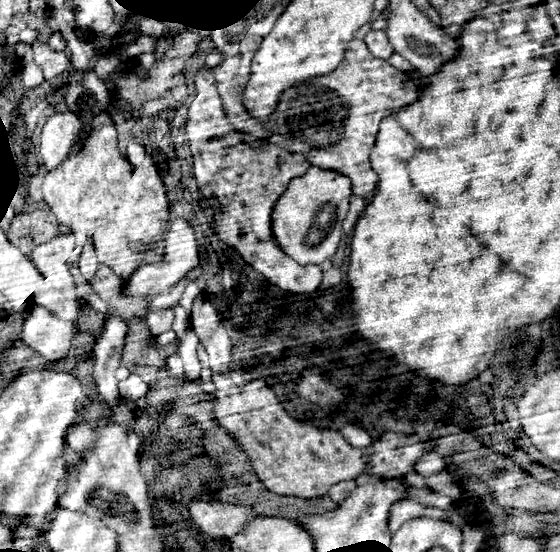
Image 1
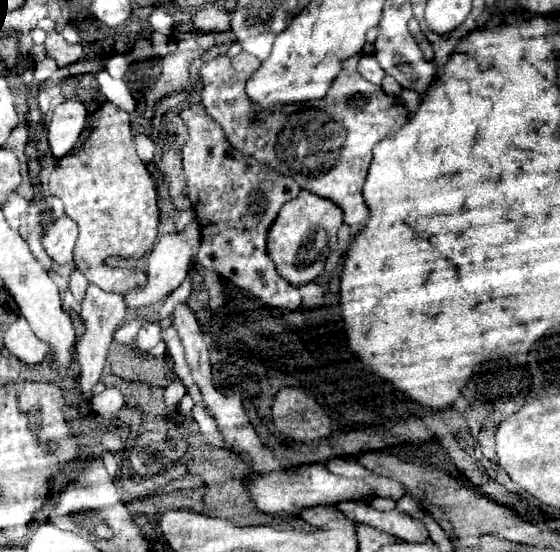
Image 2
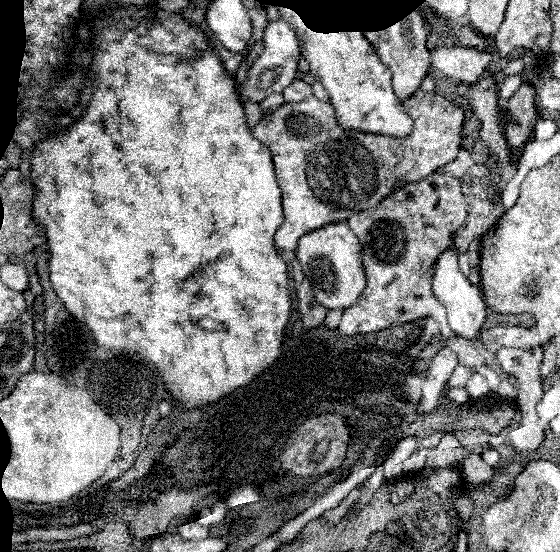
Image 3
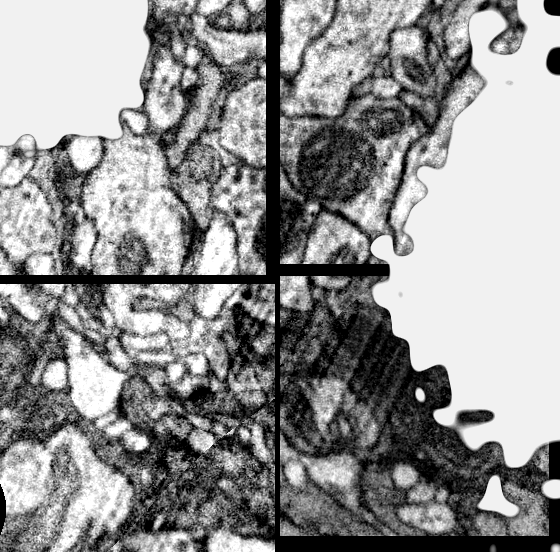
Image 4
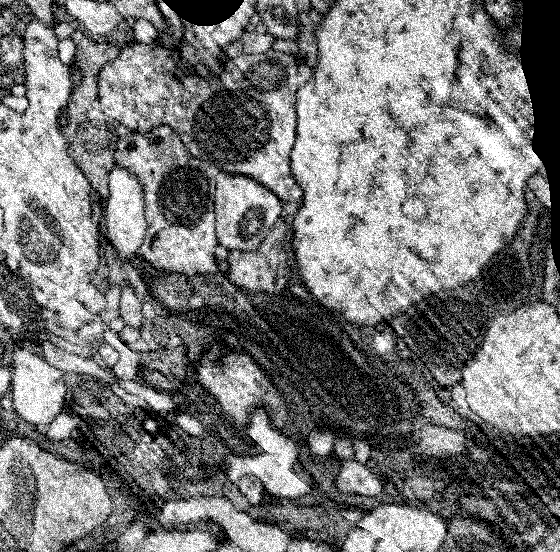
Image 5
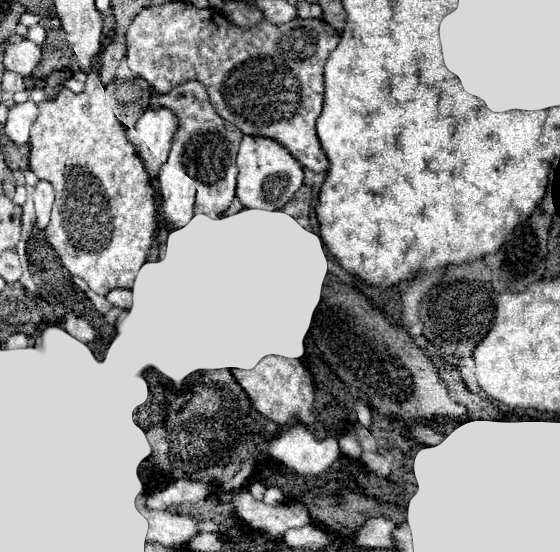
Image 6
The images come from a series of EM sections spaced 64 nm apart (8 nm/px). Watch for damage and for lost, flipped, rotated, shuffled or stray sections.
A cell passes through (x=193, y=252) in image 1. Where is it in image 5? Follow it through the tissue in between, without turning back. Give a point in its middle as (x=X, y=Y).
(x=124, y=213)

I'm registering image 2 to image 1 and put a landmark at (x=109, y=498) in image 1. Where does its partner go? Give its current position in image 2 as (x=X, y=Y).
(x=83, y=510)

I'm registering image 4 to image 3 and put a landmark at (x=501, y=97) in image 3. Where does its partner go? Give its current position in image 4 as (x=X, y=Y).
(x=189, y=74)

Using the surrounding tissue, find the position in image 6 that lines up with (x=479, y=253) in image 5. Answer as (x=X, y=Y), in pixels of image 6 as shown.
(x=498, y=233)

